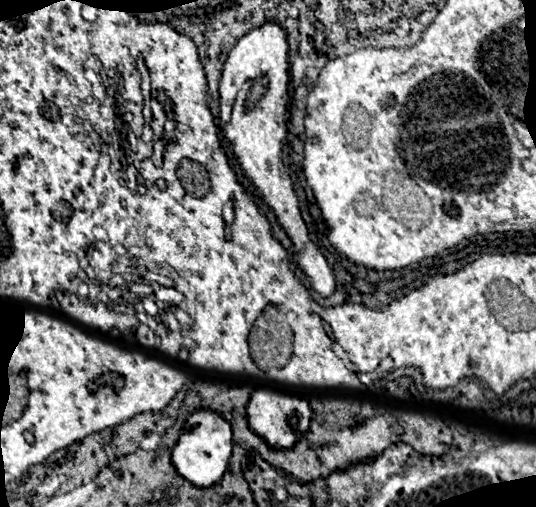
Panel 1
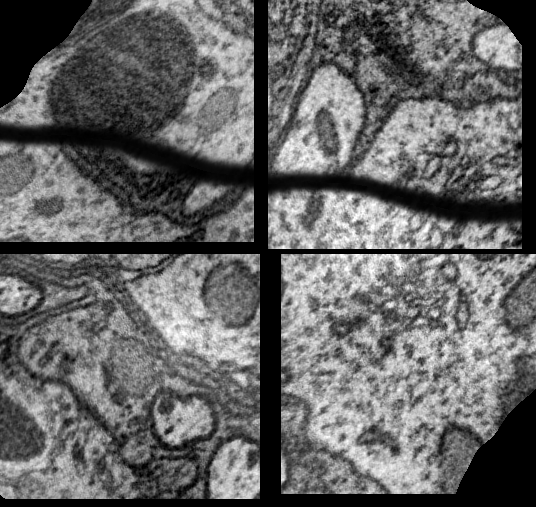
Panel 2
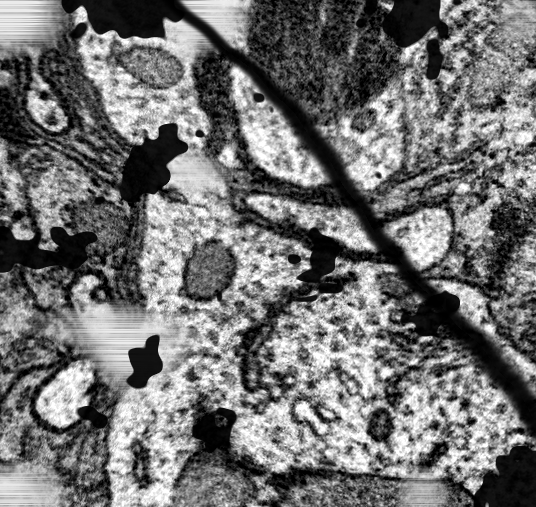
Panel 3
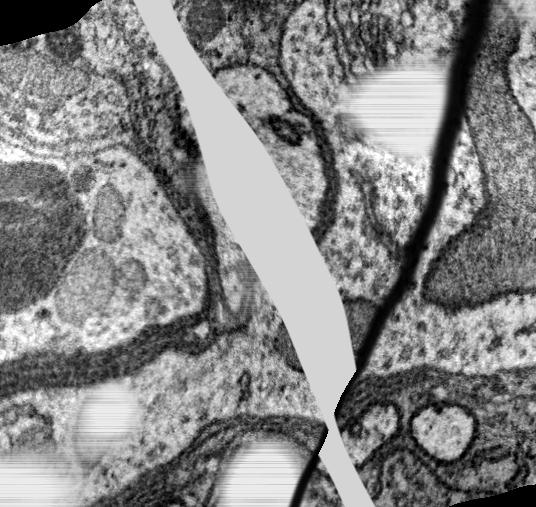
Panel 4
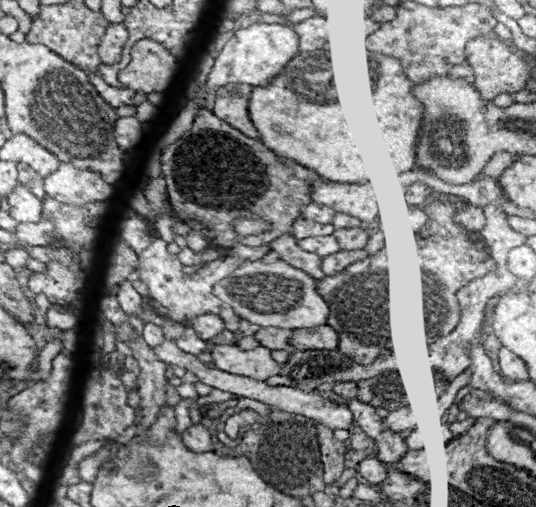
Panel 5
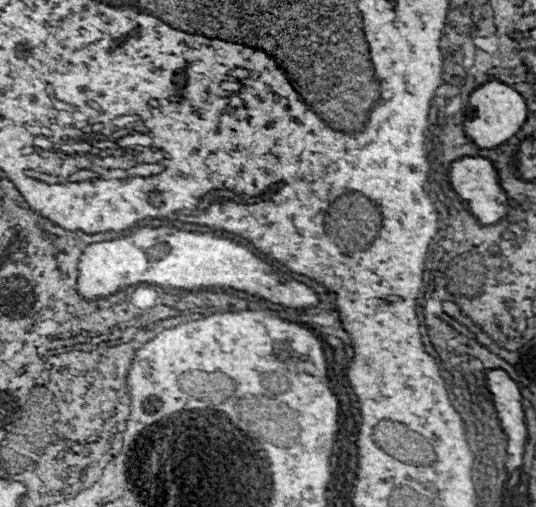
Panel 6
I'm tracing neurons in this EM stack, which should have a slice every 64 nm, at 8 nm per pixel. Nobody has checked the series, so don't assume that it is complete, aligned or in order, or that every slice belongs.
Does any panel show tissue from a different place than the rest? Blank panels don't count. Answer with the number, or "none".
5

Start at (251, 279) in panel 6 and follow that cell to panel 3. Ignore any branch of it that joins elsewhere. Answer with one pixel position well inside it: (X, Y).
(422, 236)

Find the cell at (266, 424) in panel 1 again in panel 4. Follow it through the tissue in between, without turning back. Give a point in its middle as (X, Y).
(379, 422)

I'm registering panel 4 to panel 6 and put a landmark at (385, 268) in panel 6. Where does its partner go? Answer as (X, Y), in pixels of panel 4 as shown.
(276, 383)

